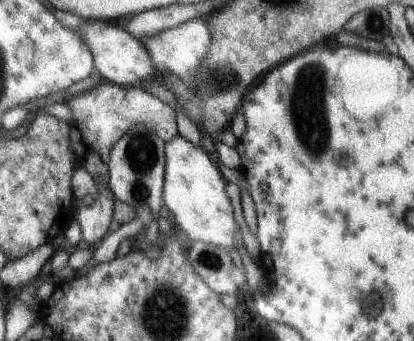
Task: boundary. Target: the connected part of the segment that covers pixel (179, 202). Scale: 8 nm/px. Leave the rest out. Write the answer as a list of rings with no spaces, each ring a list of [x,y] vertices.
[[[181,136],[165,142],[165,176],[163,201],[173,215],[175,229],[185,234],[189,242],[204,242],[230,250],[242,246],[236,233],[232,204],[227,194],[227,181],[220,170],[214,167],[210,156],[203,148],[194,146]]]

